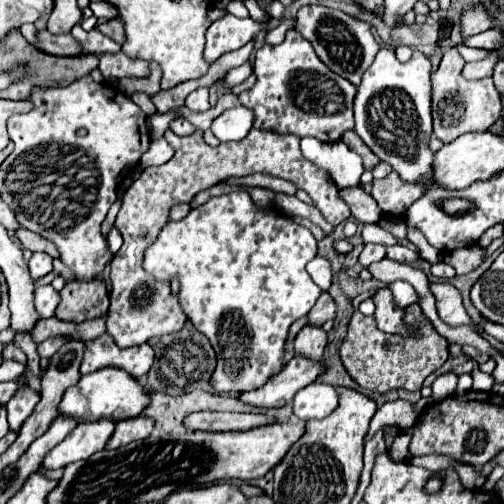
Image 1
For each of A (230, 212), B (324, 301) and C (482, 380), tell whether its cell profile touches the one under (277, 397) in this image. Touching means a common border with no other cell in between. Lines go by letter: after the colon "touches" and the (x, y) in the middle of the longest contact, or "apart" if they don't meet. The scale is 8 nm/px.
A: touches (263, 383)
B: apart
C: apart

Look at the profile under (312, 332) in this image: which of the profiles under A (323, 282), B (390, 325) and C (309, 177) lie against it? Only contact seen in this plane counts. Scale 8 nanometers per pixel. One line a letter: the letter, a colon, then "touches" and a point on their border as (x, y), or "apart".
A: apart
B: apart
C: apart

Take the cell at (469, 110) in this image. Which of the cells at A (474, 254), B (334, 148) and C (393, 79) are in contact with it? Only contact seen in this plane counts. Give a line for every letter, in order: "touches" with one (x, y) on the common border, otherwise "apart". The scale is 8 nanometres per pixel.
A: apart
B: apart
C: touches (431, 103)

